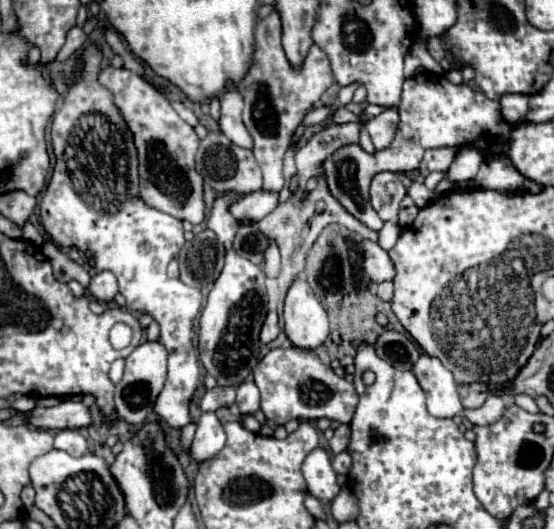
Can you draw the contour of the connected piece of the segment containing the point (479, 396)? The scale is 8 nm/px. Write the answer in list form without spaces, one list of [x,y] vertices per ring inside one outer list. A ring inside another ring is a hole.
[[[463,384],[459,386],[459,396],[465,408],[479,408],[485,402],[487,392],[479,384]]]

